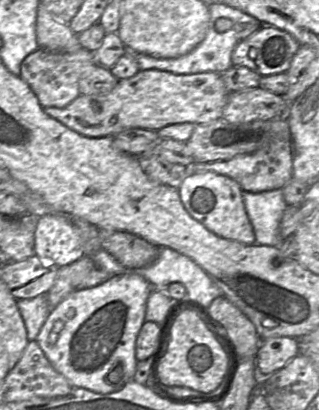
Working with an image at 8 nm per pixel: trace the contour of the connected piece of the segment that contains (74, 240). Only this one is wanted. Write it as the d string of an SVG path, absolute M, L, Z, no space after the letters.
M50 214L37 218L34 234L35 255L59 268L85 256L80 234L68 216Z

